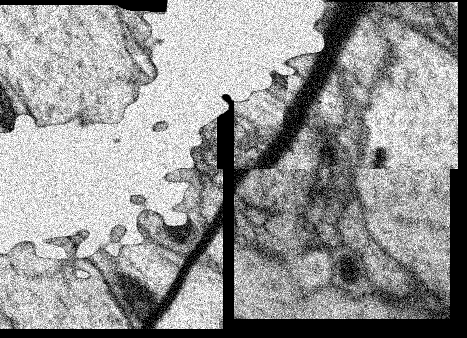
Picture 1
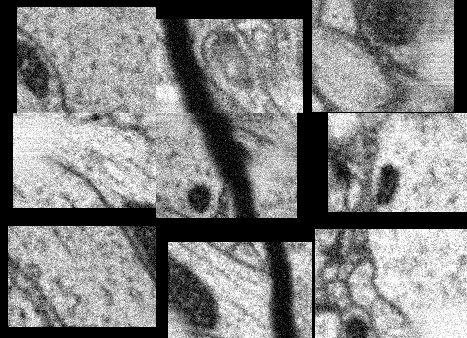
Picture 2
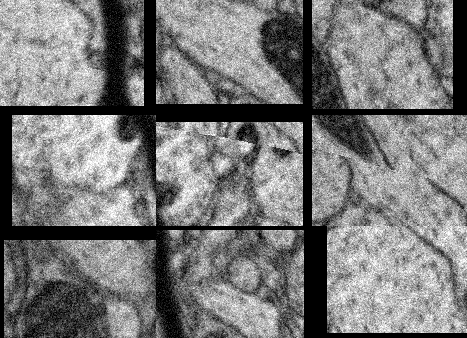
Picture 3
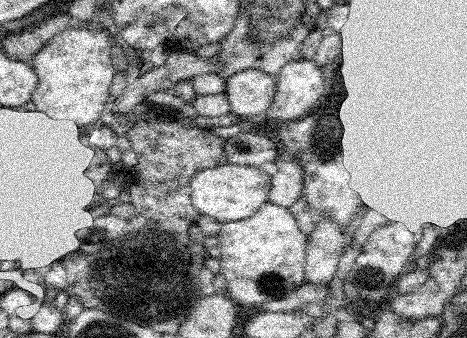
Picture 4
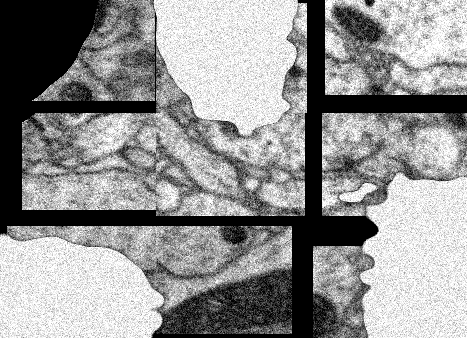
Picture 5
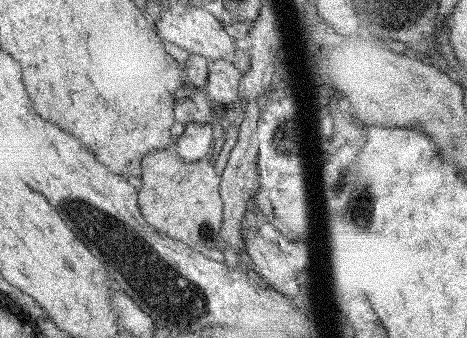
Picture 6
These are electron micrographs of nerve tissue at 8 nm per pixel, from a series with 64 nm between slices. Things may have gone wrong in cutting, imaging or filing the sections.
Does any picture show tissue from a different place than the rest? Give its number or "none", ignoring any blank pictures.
4

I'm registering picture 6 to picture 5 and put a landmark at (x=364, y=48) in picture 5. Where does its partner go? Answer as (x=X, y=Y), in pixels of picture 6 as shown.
(x=343, y=215)

